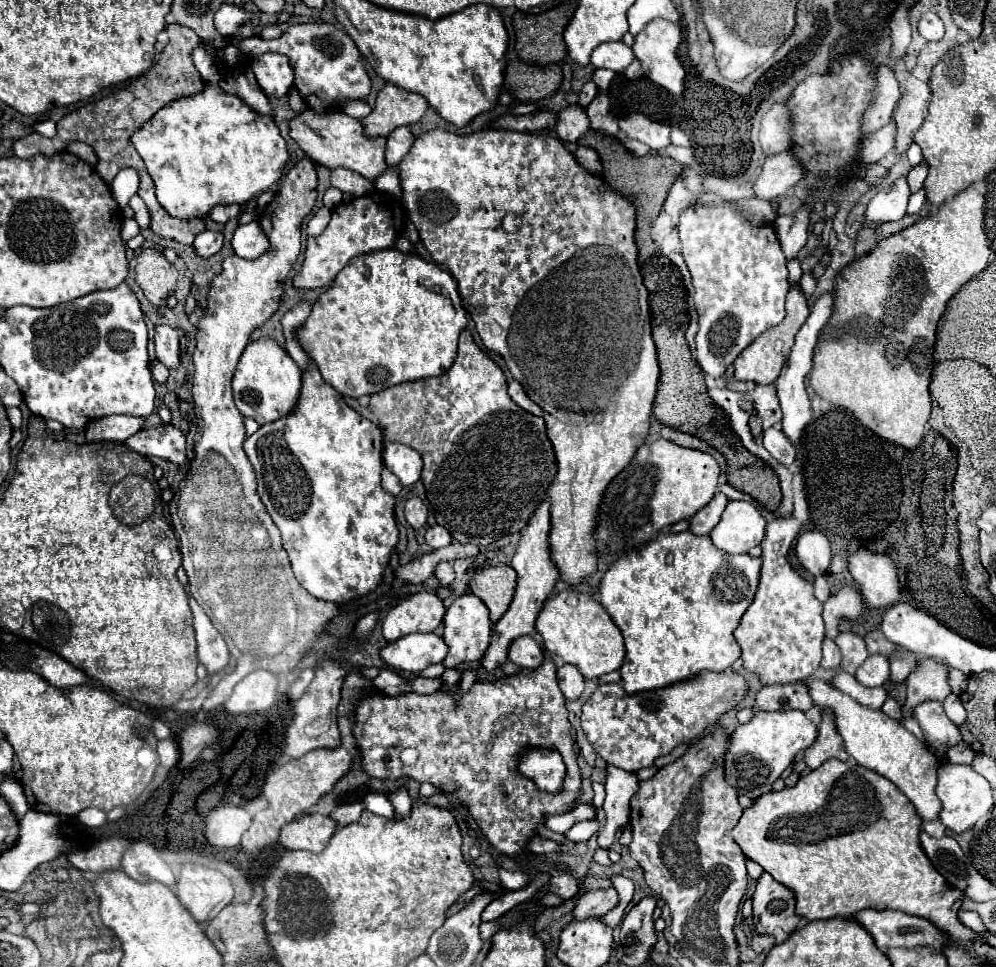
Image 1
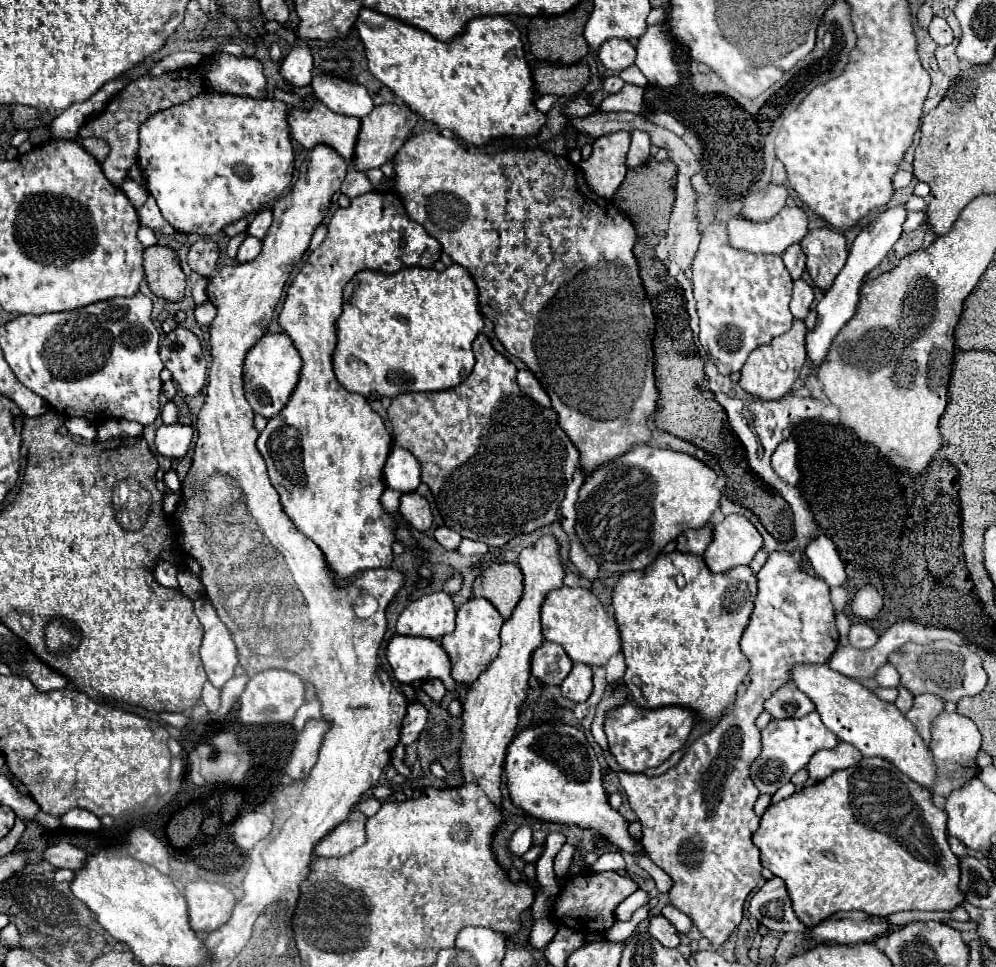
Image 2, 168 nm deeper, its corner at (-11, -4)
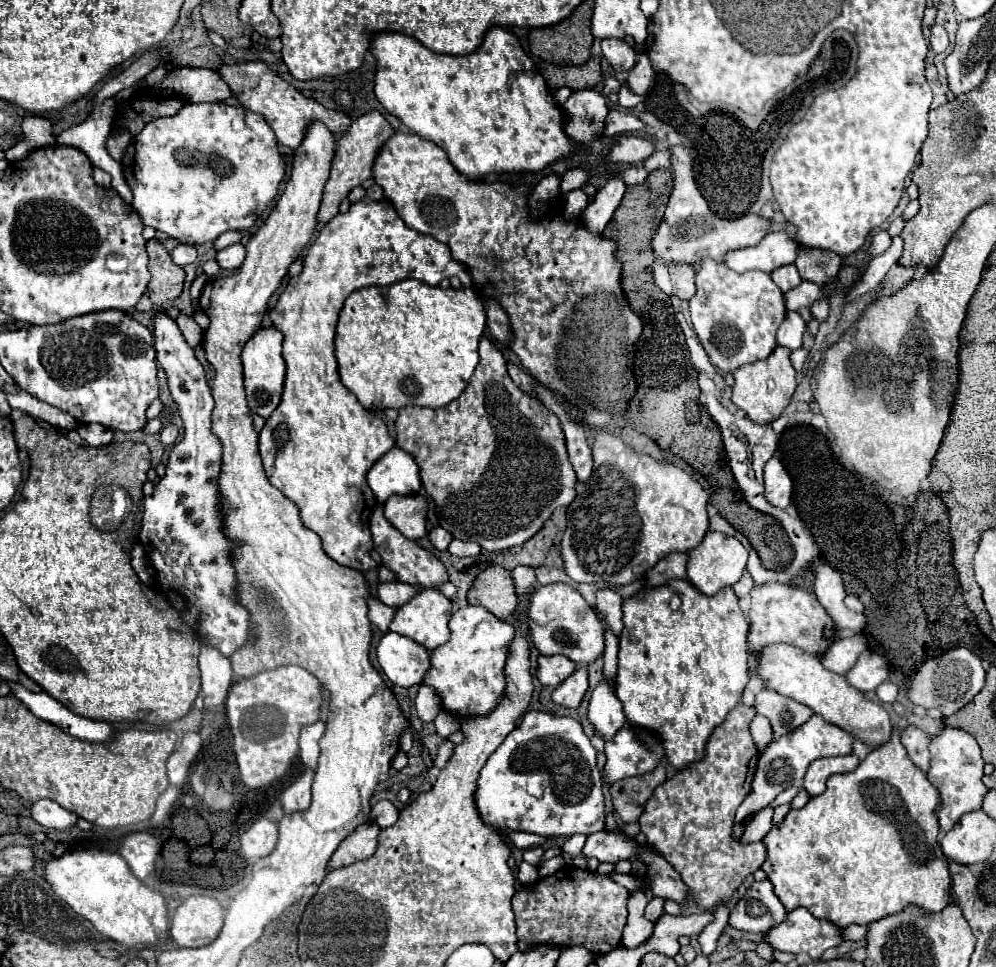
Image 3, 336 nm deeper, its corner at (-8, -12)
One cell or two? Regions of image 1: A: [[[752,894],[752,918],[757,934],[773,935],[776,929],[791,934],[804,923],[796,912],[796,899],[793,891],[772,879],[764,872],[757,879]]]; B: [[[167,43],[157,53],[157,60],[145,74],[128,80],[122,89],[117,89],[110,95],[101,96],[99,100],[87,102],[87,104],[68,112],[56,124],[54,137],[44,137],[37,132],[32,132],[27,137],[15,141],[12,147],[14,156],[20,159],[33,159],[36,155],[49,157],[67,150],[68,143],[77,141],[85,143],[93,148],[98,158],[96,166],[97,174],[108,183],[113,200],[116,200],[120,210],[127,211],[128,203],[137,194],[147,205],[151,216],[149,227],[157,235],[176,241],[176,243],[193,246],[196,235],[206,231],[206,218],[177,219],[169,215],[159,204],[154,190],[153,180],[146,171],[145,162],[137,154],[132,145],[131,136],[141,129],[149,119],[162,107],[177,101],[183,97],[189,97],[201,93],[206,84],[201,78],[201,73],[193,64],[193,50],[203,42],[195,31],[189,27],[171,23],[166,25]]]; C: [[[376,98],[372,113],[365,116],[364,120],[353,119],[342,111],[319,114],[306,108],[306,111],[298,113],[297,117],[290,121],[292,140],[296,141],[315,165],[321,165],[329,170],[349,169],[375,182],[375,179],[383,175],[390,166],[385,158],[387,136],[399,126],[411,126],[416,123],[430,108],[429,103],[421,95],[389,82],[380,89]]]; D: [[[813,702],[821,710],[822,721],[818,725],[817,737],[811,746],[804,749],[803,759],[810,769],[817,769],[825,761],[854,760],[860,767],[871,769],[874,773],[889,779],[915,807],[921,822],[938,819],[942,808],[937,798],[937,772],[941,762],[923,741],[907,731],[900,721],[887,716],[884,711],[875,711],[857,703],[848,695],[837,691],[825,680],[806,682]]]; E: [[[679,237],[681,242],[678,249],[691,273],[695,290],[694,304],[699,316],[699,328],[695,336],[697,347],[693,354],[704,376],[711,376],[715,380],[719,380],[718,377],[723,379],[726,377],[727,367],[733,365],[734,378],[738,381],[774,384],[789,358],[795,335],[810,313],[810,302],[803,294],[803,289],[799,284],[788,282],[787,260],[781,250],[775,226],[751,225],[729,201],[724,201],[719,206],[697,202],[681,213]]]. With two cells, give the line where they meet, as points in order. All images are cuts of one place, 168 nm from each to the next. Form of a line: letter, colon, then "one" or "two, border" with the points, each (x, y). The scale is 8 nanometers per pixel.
A: one
B: two, border (108, 184), (122, 168), (131, 167), (139, 179), (136, 193)
C: two, border (361, 120), (360, 122), (367, 135), (386, 137)
D: two, border (821, 710), (824, 707), (828, 707), (832, 711), (836, 730), (850, 758)
E: two, border (790, 284), (785, 296), (784, 317), (775, 326), (759, 334), (734, 359), (732, 364)

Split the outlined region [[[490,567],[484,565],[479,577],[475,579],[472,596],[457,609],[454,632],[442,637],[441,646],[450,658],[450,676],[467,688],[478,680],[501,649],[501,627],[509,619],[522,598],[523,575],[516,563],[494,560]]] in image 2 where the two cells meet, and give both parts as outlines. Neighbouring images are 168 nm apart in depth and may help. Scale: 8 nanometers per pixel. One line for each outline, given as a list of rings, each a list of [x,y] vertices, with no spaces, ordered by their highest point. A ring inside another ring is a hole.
[[[494,561],[490,567],[488,564],[484,565],[473,584],[472,595],[488,599],[498,609],[502,618],[507,620],[522,598],[523,575],[517,562]]]
[[[472,595],[462,607],[457,609],[454,632],[444,635],[440,641],[450,658],[450,676],[457,684],[460,683],[471,688],[480,674],[484,673],[490,663],[498,657],[501,649],[503,623],[505,623],[505,619],[488,599],[476,598]]]

